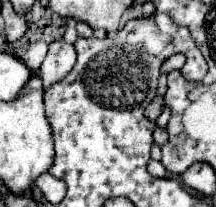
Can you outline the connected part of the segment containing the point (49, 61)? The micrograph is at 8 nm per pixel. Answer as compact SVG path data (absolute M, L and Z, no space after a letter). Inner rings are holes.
M55 40L51 46L49 46L49 52L39 68L39 76L47 86L51 86L53 82L65 78L65 74L73 68L75 64L75 48L73 44L65 42L65 40Z

